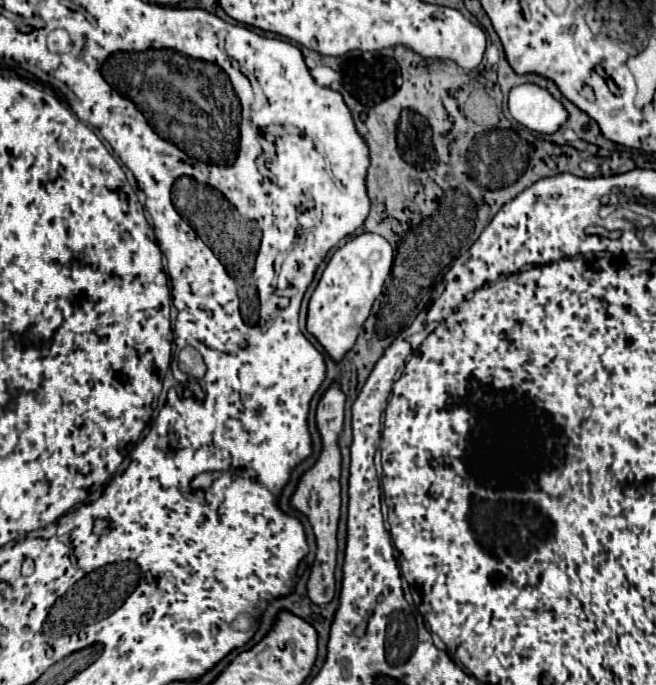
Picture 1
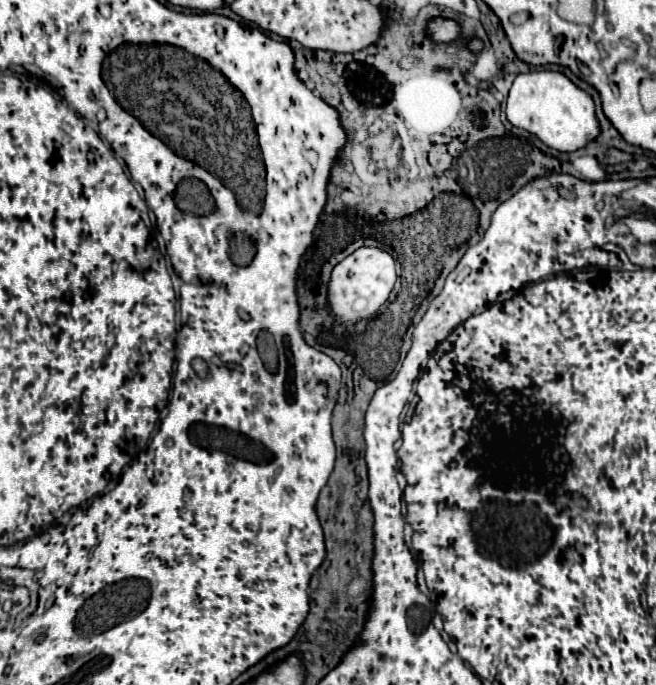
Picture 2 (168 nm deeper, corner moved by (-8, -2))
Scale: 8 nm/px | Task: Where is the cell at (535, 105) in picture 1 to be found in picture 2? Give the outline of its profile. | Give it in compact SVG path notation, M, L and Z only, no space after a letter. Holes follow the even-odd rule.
M531 71L517 75L507 97L507 119L511 125L537 135L545 145L567 153L585 147L599 135L591 97L563 73L555 71Z

